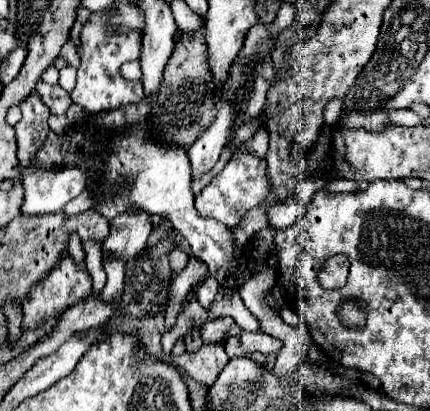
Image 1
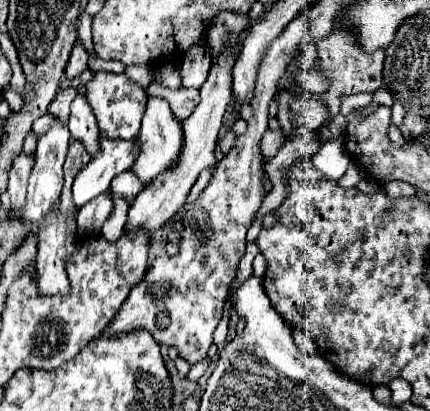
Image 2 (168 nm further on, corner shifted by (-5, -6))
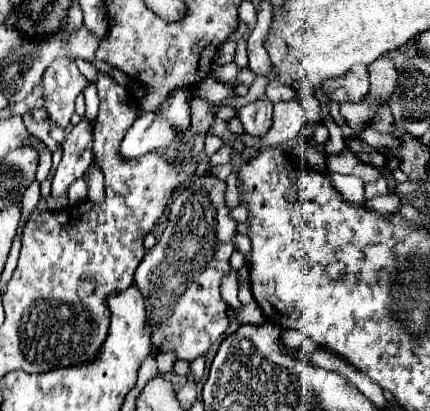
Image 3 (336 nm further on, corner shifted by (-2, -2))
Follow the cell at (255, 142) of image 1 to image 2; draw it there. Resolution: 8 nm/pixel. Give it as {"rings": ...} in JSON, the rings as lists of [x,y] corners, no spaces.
{"rings":[[[268,129],[260,141],[262,156],[264,158],[272,158],[280,150],[280,146],[284,144],[285,140],[286,136],[283,133],[276,133],[276,131]]]}

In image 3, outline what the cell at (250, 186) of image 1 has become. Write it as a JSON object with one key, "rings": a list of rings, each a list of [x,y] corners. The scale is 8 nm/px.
{"rings":[[[215,176],[193,178],[173,200],[161,238],[135,272],[135,284],[145,298],[155,352],[175,352],[179,360],[193,362],[205,356],[211,344],[227,330],[229,306],[221,300],[219,282],[231,270],[229,256],[235,232],[237,222],[229,216],[225,204],[225,182]]]}

